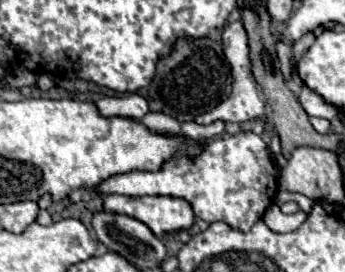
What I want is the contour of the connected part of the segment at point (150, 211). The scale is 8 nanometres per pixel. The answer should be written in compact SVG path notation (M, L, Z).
M110 194L104 198L104 210L126 214L144 222L158 238L166 232L188 230L194 224L192 208L180 198Z

